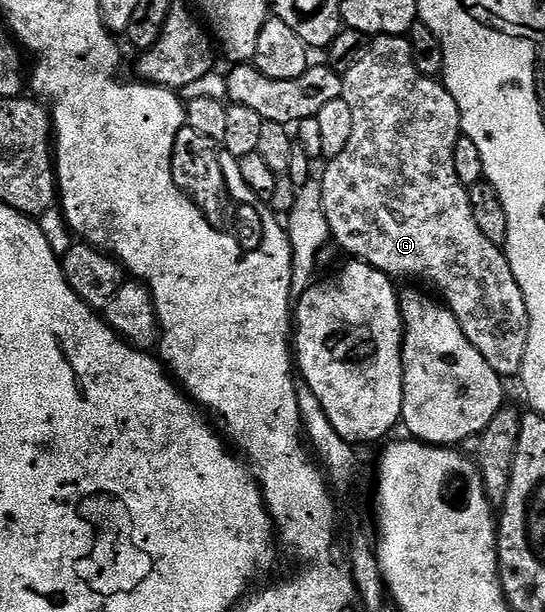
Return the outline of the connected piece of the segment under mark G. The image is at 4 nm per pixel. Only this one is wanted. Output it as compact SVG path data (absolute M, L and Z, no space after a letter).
M382 35L373 38L369 42L362 61L358 61L358 65L354 65L349 71L343 72L342 78L344 80L342 98L346 101L346 105L350 105L350 118L354 121L354 133L350 137L346 149L342 149L342 153L338 153L338 157L327 160L326 166L328 168L325 169L324 175L320 179L322 209L325 210L326 220L329 222L331 238L334 240L335 246L341 252L349 251L352 254L349 256L353 260L368 263L371 267L377 267L379 271L386 272L389 277L401 275L404 279L425 279L426 282L432 283L433 289L431 288L431 290L439 296L444 306L452 312L452 315L458 321L458 325L462 325L462 333L466 333L470 345L474 345L474 349L478 349L478 353L482 353L482 357L486 357L490 369L494 369L502 377L508 377L508 375L512 375L512 377L519 376L520 366L526 357L526 345L528 344L526 301L522 289L510 269L508 256L502 250L501 244L489 241L482 234L482 229L478 229L478 221L474 221L472 216L472 206L468 196L469 188L464 187L462 181L458 181L458 173L454 173L454 149L456 148L456 142L462 137L460 114L454 97L450 97L450 93L444 88L443 82L437 81L433 76L418 73L418 69L414 65L410 45L407 38L402 35Z

